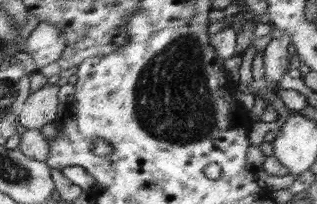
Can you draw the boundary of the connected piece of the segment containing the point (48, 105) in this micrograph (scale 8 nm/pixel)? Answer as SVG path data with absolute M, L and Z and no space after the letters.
M46 84L37 92L31 93L20 110L19 122L27 130L42 129L48 122L54 122L58 110L58 85Z

